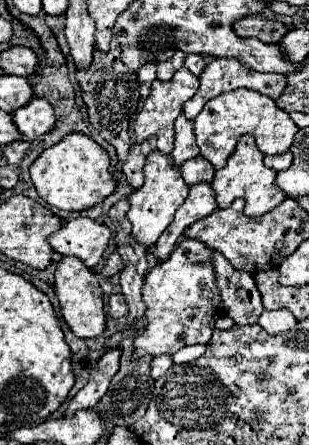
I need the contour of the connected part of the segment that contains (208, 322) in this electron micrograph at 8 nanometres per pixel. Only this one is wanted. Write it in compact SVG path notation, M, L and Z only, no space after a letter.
M183 239L173 249L171 257L157 263L147 275L143 285L143 301L147 303L145 317L137 323L143 325L143 331L125 329L123 333L115 333L107 345L109 349L117 347L123 337L135 333L135 353L137 359L141 355L157 357L161 353L173 355L185 345L209 343L215 321L225 315L221 293L215 283L215 267L213 267L213 251L205 247L199 239Z

